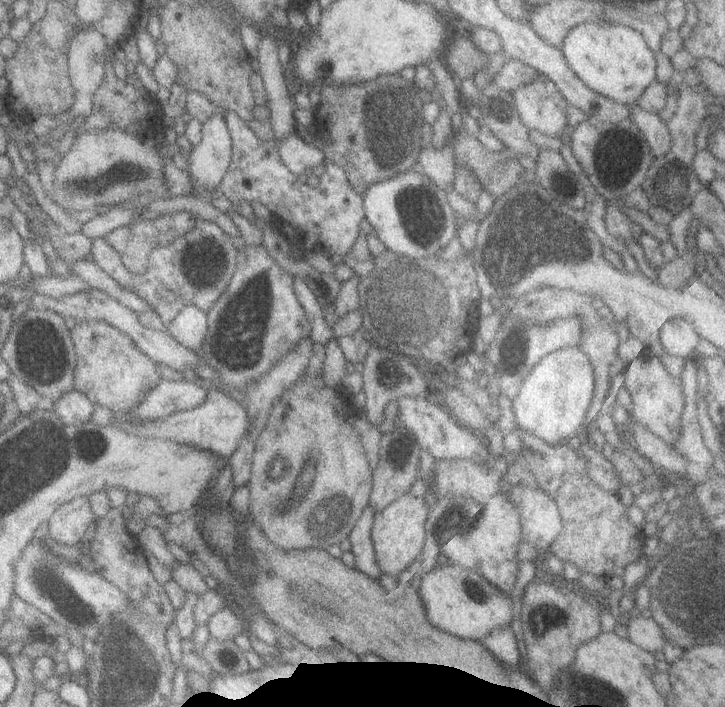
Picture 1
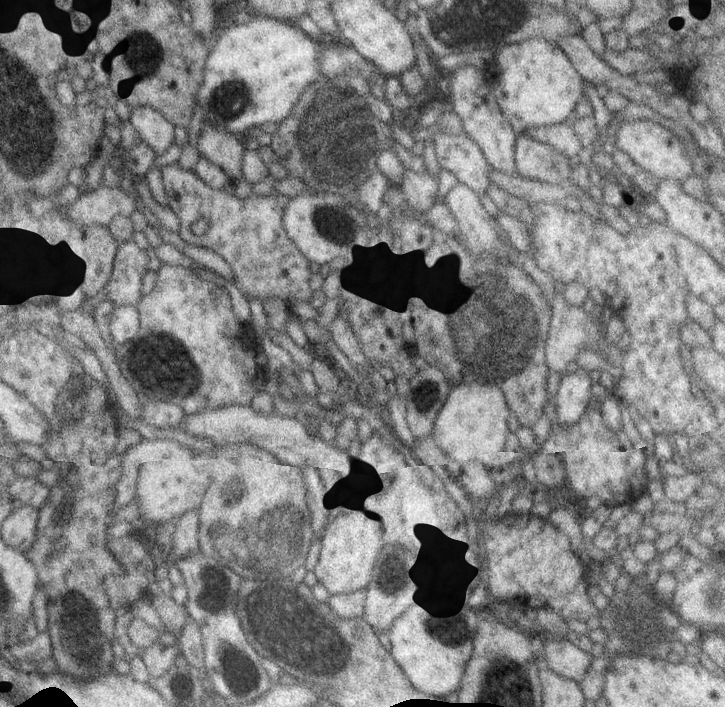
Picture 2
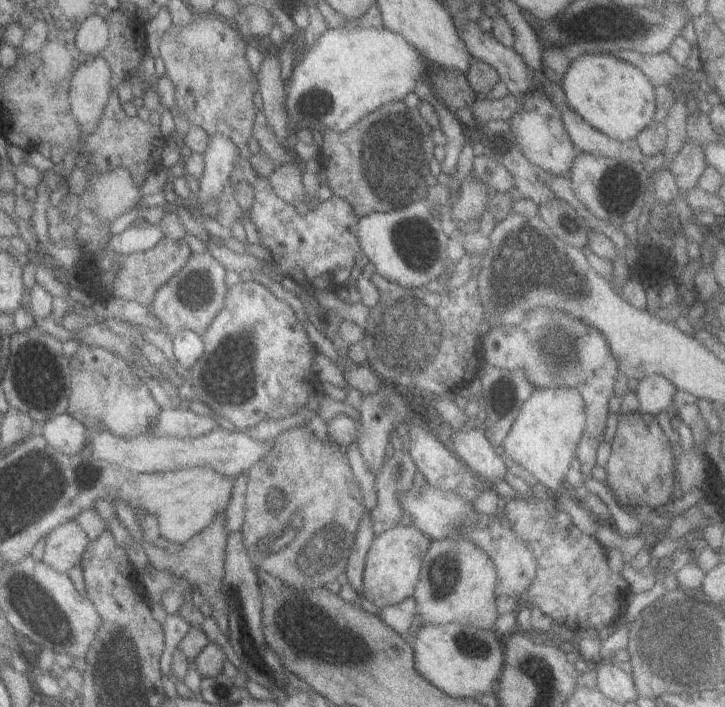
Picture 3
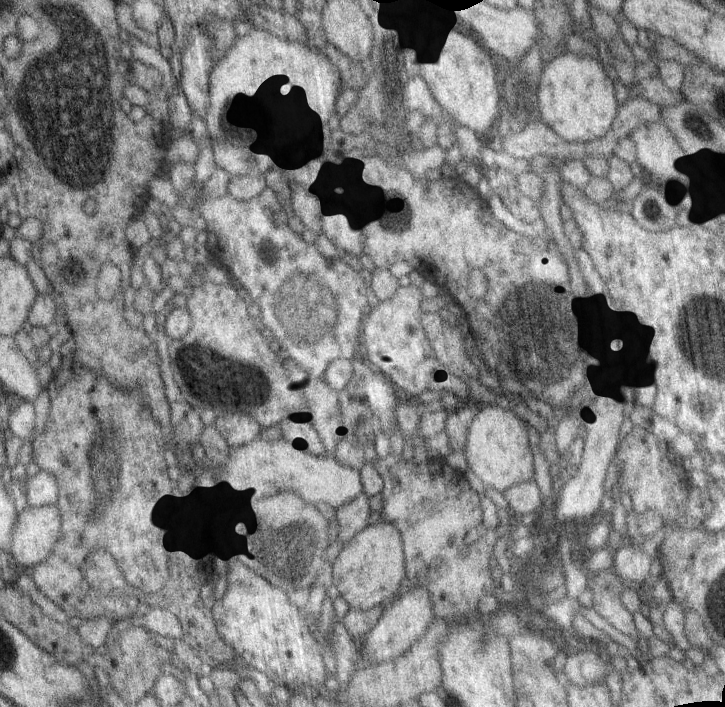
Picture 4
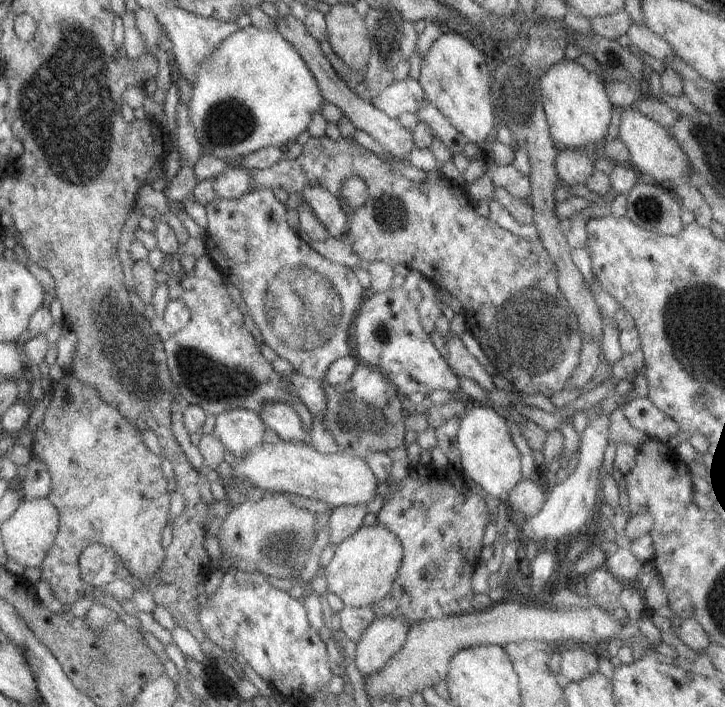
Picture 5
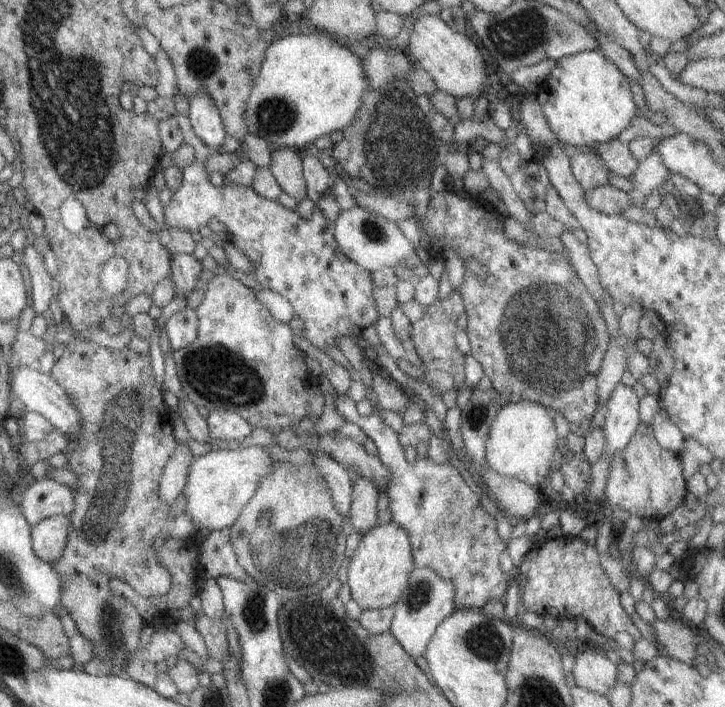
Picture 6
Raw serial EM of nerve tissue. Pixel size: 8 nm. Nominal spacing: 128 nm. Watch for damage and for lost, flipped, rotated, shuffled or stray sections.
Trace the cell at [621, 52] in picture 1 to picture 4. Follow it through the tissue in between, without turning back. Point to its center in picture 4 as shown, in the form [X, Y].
[575, 99]

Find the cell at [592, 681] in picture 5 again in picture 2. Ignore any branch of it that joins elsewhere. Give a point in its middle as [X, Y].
[563, 706]

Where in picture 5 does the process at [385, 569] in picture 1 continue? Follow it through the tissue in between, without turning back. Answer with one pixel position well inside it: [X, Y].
[365, 565]

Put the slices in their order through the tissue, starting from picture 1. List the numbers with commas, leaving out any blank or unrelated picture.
1, 3, 2, 6, 4, 5

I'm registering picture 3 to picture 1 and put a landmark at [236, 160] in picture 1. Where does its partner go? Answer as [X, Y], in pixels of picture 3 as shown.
[238, 192]

